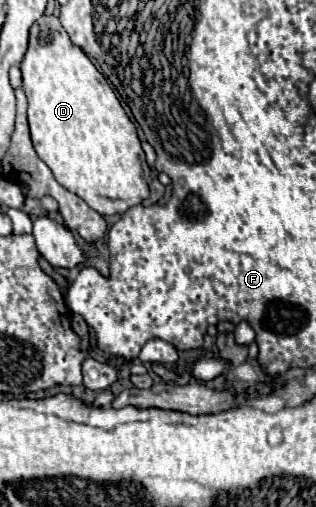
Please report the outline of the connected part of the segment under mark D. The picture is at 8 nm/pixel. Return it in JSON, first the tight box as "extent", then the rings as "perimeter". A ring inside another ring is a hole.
{"extent":[21,16,151,216],"perimeter":[[[41,16],[29,34],[29,50],[21,62],[23,90],[29,100],[29,128],[37,156],[49,166],[61,186],[83,198],[103,216],[125,214],[131,206],[141,204],[149,196],[147,176],[151,168],[145,162],[137,130],[121,108],[109,80],[93,66],[87,54],[77,48],[57,16]]]}

